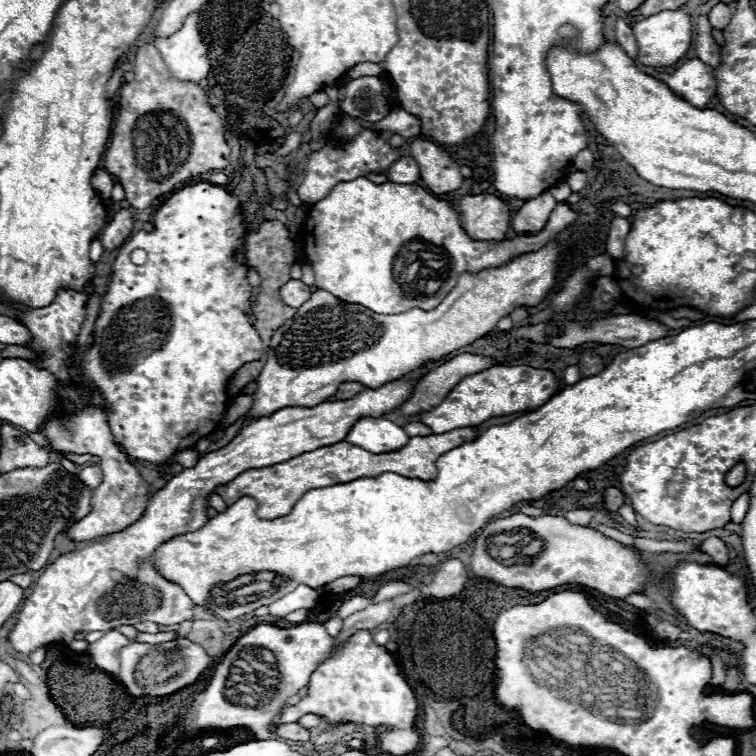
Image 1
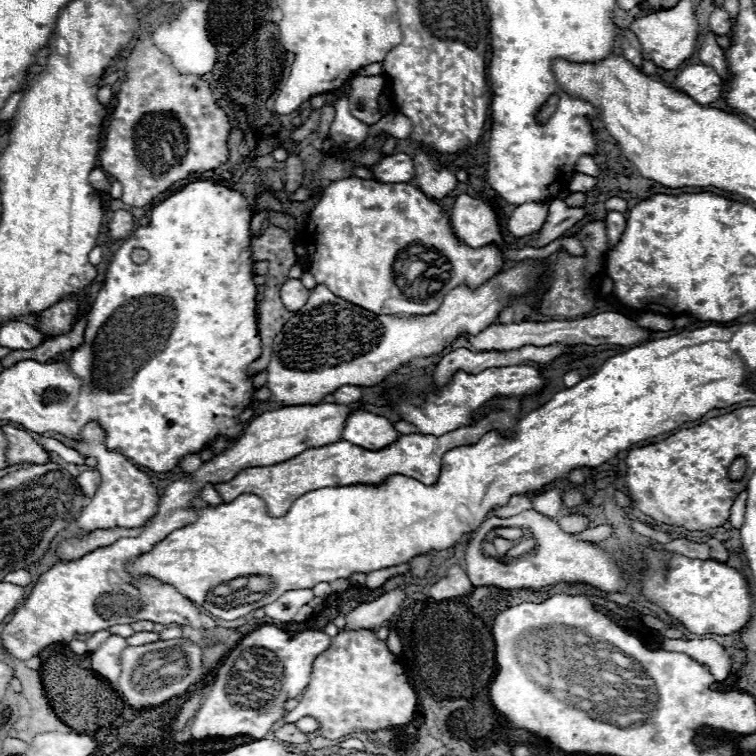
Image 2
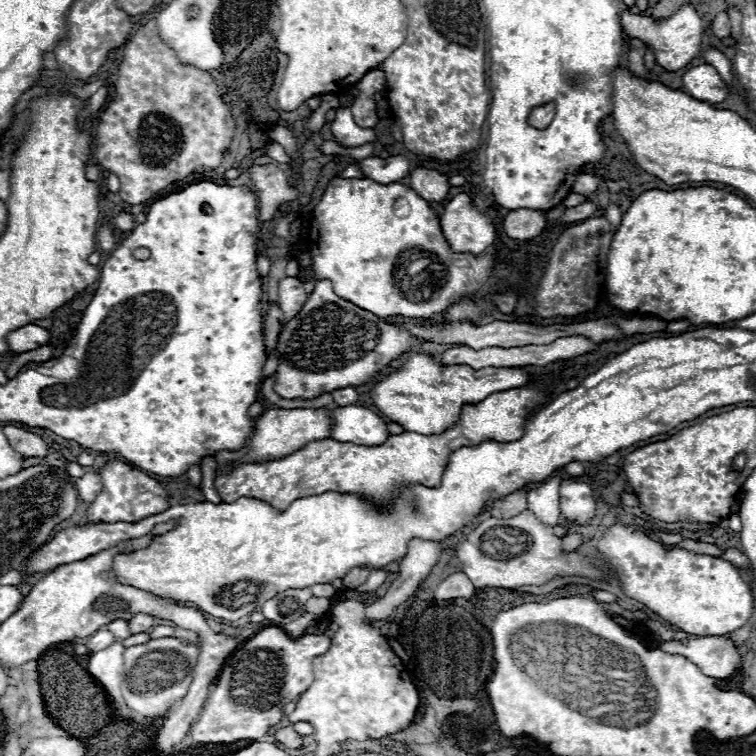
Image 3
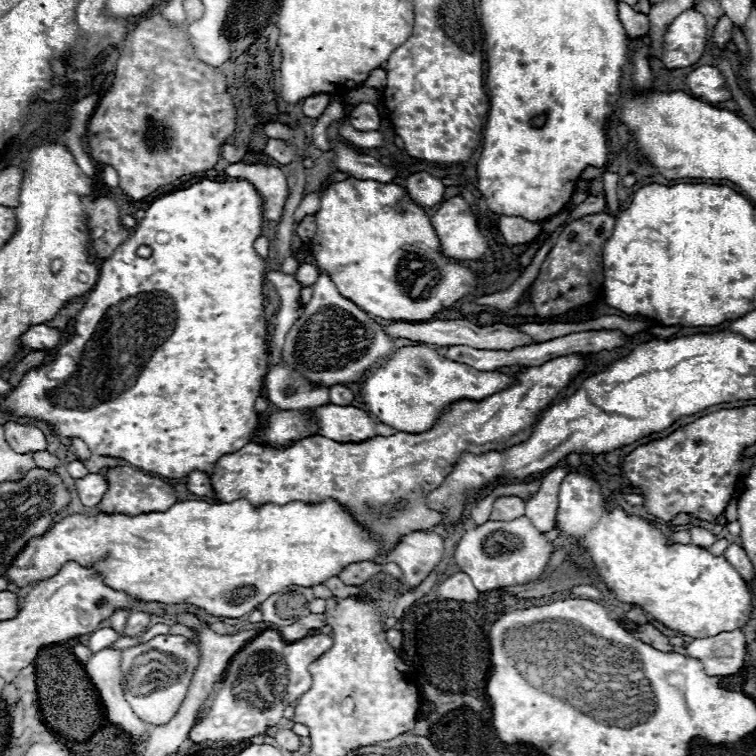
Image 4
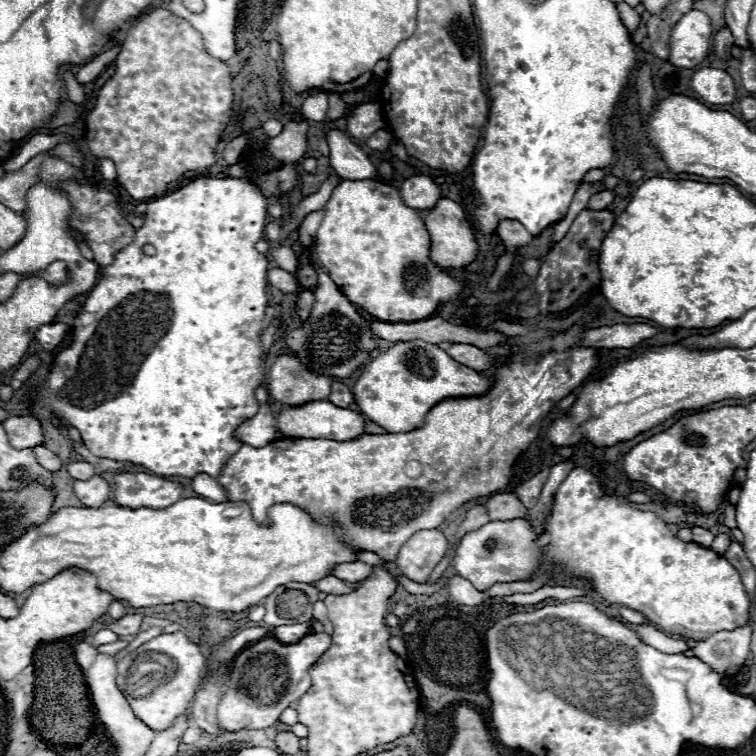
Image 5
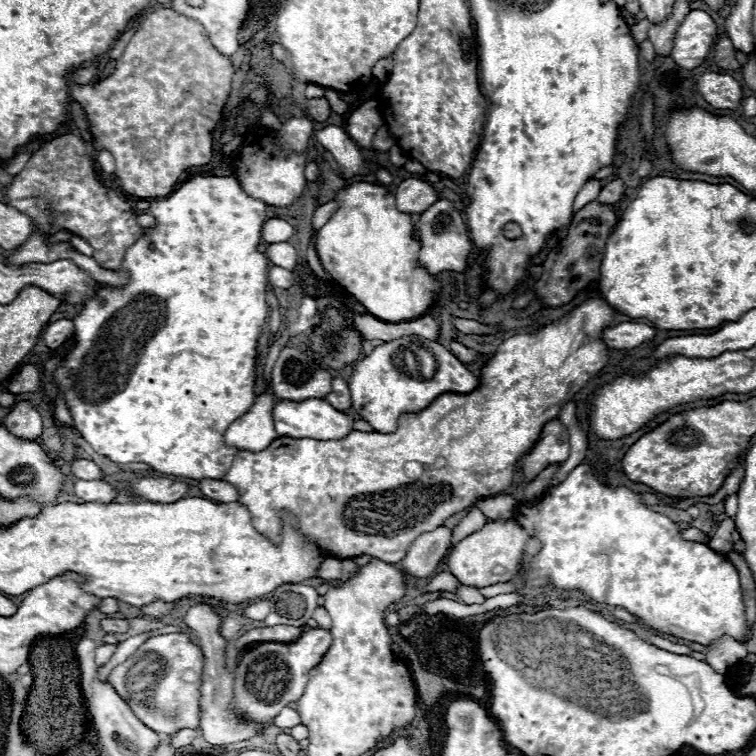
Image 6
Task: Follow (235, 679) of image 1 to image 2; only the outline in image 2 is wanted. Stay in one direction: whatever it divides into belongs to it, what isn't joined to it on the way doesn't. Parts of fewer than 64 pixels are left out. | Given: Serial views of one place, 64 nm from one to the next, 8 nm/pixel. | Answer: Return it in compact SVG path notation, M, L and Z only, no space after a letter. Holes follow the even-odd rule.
M272 624L256 628L228 652L212 684L206 686L202 706L192 722L192 736L196 740L234 736L264 738L272 724L284 716L284 702L298 698L310 684L312 662L330 644L332 638L322 630L286 632Z

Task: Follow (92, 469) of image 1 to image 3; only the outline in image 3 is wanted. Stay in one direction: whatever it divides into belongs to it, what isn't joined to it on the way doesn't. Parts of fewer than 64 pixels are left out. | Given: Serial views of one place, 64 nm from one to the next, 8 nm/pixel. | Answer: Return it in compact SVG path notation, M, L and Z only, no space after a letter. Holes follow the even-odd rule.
M86 472L84 476L74 480L74 486L84 502L94 502L96 496L102 492L102 478L96 472Z

